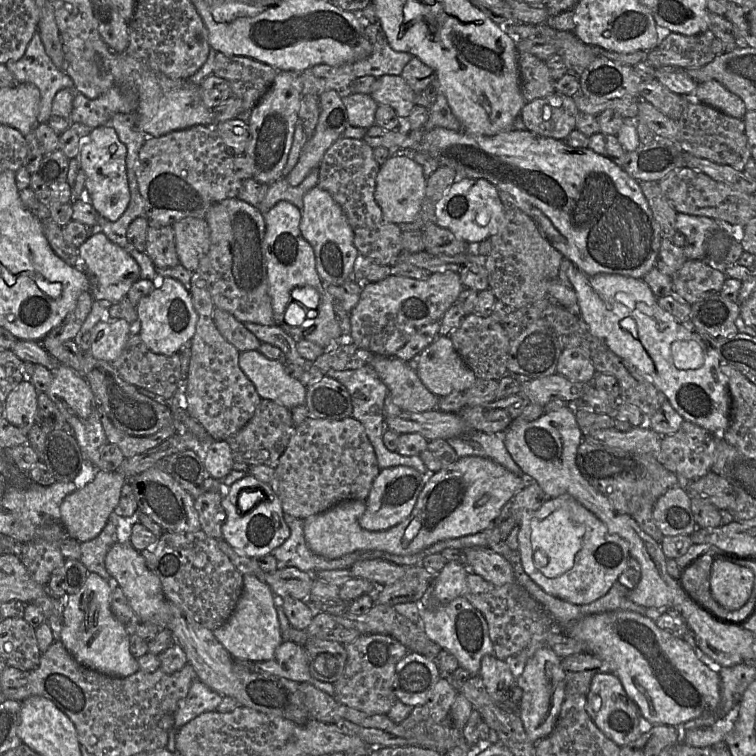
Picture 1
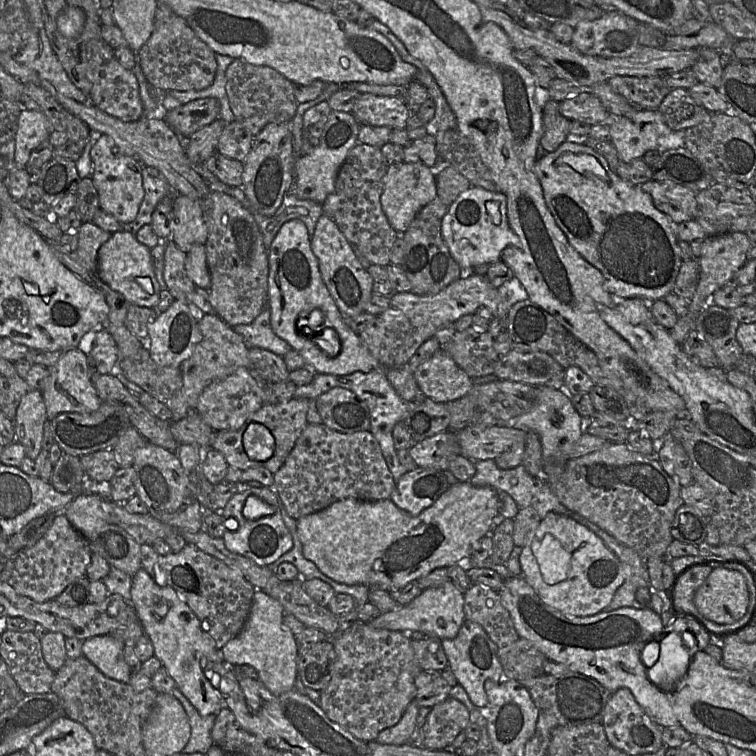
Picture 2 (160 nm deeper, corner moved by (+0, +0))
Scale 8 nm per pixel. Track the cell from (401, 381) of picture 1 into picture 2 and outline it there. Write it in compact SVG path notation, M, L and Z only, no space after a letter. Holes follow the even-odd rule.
M292 219L282 225L268 250L268 260L268 305L271 327L279 338L286 341L292 350L302 356L306 363L304 368L310 368L315 373L332 375L347 375L356 371L369 373L374 369L381 368L401 398L412 403L426 398L409 366L384 367L367 349L358 332L350 326L348 319L337 307L322 279L318 260L311 249L307 227L301 220Z

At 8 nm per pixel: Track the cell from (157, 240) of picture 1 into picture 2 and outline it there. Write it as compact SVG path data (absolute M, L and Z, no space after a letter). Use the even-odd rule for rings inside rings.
M172 240L166 241L163 277L167 291L175 299L191 304L196 286L186 273L185 260L186 254Z

